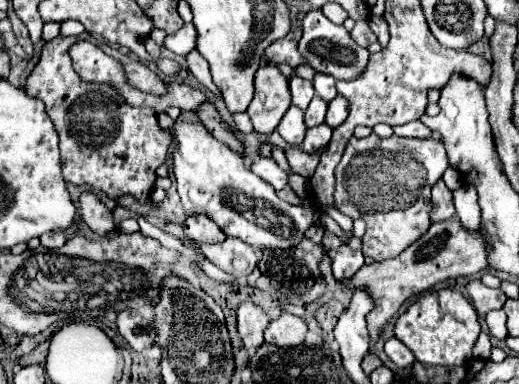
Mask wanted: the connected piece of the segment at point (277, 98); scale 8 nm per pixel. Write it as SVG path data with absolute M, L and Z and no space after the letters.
M268 63L256 71L254 87L254 99L246 113L250 115L256 131L270 133L278 127L290 107L288 79L276 69L276 65Z

